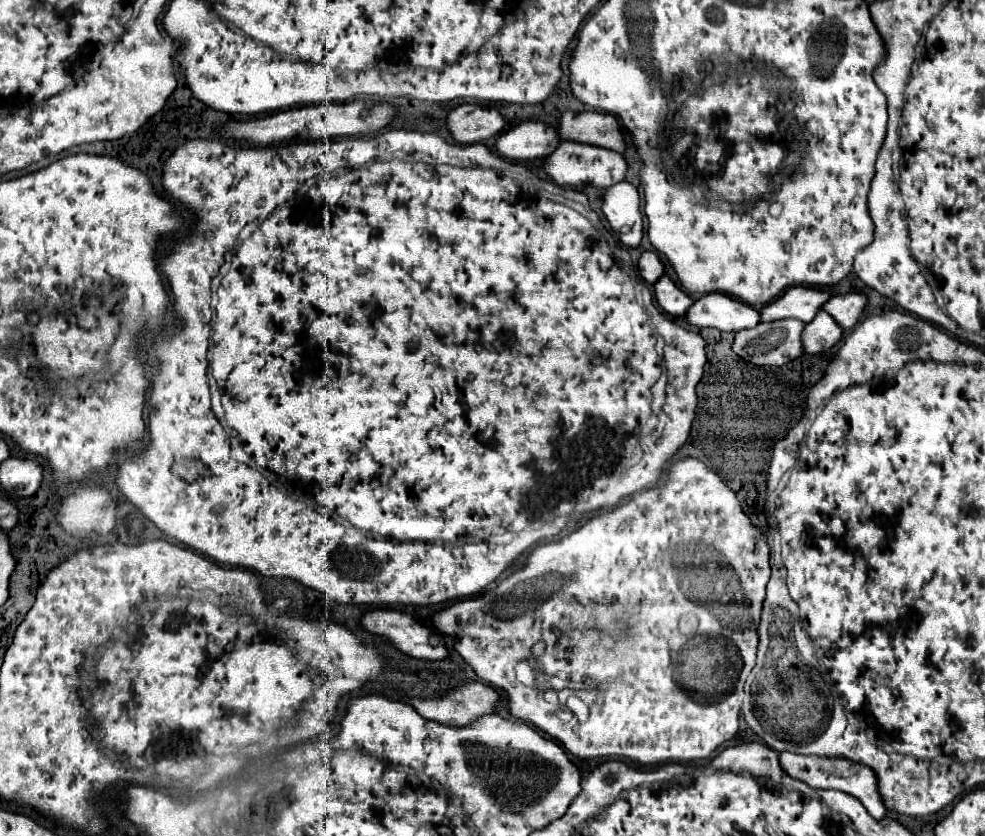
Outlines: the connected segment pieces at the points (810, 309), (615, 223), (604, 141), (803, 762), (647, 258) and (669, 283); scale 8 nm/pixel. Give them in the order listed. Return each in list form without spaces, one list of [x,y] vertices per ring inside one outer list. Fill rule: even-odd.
[[[797,285],[793,289],[787,289],[781,297],[771,301],[769,305],[765,305],[761,309],[761,321],[801,319],[809,323],[823,309],[825,301],[829,299],[831,299],[829,291]]]
[[[621,181],[609,187],[603,199],[603,213],[623,245],[639,247],[643,237],[643,215],[639,209],[639,193],[633,183]]]
[[[565,111],[559,123],[561,139],[591,143],[625,153],[625,133],[615,115],[603,111]]]
[[[781,753],[779,761],[781,761],[781,767],[785,769],[785,773],[789,773],[793,779],[807,783],[809,787],[837,789],[837,791],[849,793],[855,799],[859,799],[865,805],[865,809],[869,811],[869,815],[873,815],[875,819],[883,819],[889,815],[889,809],[885,807],[883,797],[877,789],[877,775],[867,765],[861,765],[861,763],[845,759],[845,757],[819,757],[819,755],[793,755],[793,753]]]
[[[645,251],[641,255],[639,269],[641,269],[641,275],[643,275],[643,279],[647,283],[655,283],[665,271],[665,267],[663,267],[663,263],[661,263],[661,259],[659,259],[659,255],[655,251]]]
[[[663,275],[655,285],[655,297],[657,303],[671,315],[685,315],[687,309],[693,305],[693,297],[687,295],[681,287],[675,285],[675,281],[669,275]]]

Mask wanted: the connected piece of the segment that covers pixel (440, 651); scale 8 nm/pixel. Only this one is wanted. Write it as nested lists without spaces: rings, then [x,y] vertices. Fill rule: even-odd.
[[[397,609],[367,611],[361,617],[361,625],[375,635],[387,637],[397,649],[411,657],[437,661],[449,655],[445,641],[441,641],[439,645],[431,643],[433,629],[429,629],[427,625],[419,623],[417,619],[403,611]]]

